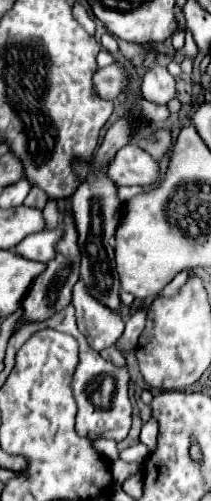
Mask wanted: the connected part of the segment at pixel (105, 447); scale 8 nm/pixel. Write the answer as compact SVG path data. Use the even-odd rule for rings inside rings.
M97 438L97 440L93 440L93 446L95 446L95 450L99 452L99 454L103 454L103 456L109 456L111 460L117 460L117 444L113 442L113 440L105 440L105 438Z

